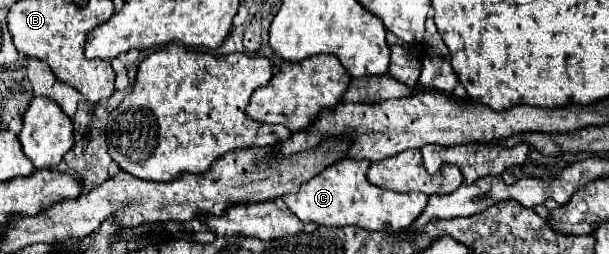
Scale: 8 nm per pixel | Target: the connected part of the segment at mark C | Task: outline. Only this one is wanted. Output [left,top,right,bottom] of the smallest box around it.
[282,159,428,233]

